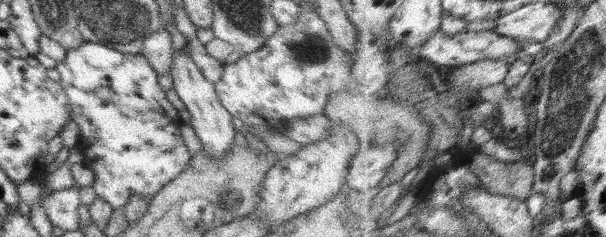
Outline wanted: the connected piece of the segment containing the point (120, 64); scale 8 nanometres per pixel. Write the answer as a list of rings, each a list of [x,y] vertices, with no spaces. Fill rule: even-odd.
[[[85,41],[81,46],[67,50],[66,57],[61,62],[56,63],[55,70],[60,74],[58,83],[67,93],[70,108],[72,109],[72,120],[76,122],[77,126],[80,128],[80,148],[86,160],[89,160],[89,162],[86,162],[86,165],[89,166],[89,169],[94,173],[95,179],[92,183],[92,187],[97,197],[105,200],[113,209],[123,208],[127,204],[127,201],[135,195],[144,196],[151,200],[163,186],[171,182],[174,178],[179,177],[180,174],[183,173],[183,170],[186,170],[192,156],[189,155],[189,151],[183,143],[183,137],[181,137],[179,128],[182,122],[179,117],[179,112],[173,107],[173,104],[169,102],[167,97],[165,97],[163,87],[157,83],[158,74],[156,70],[150,65],[150,62],[142,53],[122,53],[99,43]]]

